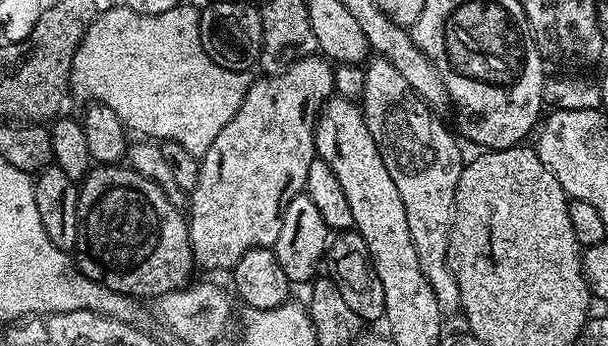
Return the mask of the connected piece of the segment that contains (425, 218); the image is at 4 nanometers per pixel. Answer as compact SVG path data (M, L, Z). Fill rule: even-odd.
M377 55L365 62L364 91L360 98L360 108L366 117L366 126L380 151L380 159L384 159L384 167L388 167L388 175L392 175L392 183L396 183L396 191L400 191L400 199L404 199L404 211L408 215L409 231L412 243L416 247L418 261L422 265L424 275L436 295L438 305L443 311L457 310L460 302L460 287L454 282L454 273L445 258L450 246L449 233L454 226L454 204L456 203L456 187L460 183L464 156L458 146L459 138L442 126L441 116L436 115L416 90L388 63L388 59Z

